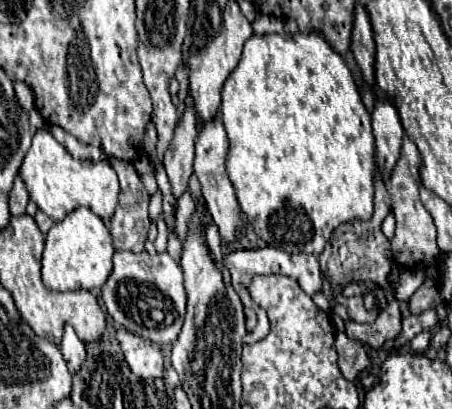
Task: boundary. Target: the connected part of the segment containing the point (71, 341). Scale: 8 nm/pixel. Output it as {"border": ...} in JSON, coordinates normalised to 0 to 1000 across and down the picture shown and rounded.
{"border":[[[146,797],[142,822],[137,822],[133,856],[137,856],[137,870],[142,870],[155,910],[168,910],[168,900],[177,900],[177,890],[186,890],[190,846],[186,846],[186,836],[168,822],[168,812],[164,812],[159,797]]]}

